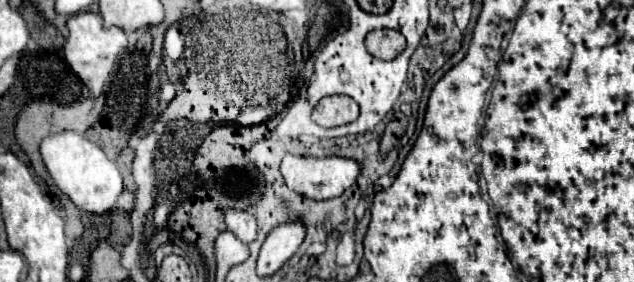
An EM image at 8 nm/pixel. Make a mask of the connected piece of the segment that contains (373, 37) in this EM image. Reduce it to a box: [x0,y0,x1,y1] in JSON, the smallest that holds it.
[365,28,405,60]

